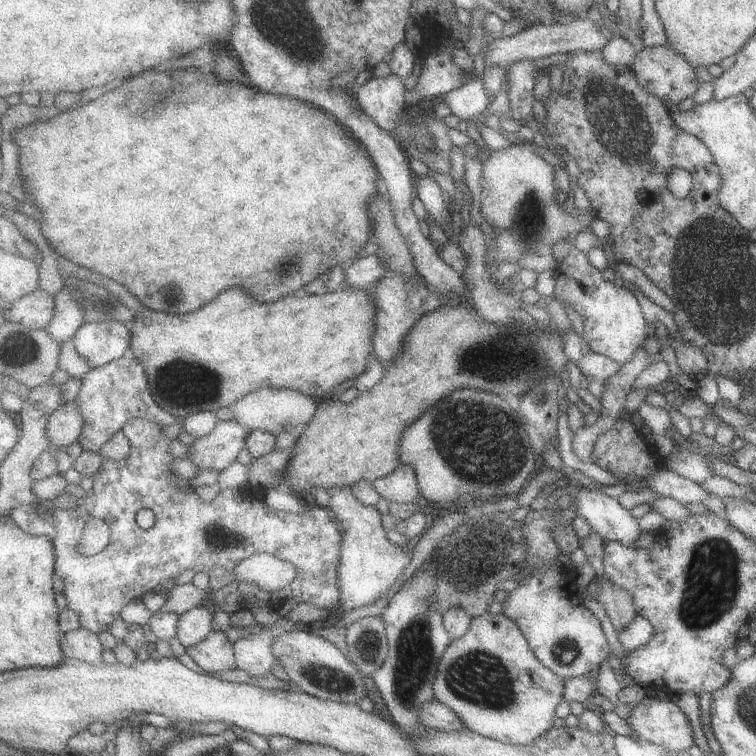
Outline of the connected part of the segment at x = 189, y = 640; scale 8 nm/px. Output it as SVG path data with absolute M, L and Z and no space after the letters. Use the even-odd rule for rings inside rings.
M197 606L179 616L178 640L184 648L193 648L213 632L213 616L206 606Z

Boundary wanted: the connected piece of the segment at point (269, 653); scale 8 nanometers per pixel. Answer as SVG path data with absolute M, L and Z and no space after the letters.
M264 629L260 633L237 639L233 648L238 669L259 678L271 674L275 665L275 656L271 648L275 636L275 631Z

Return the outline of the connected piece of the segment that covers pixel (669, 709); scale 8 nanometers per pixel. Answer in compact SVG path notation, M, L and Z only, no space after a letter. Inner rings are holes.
M645 697L633 705L624 722L629 722L633 732L632 740L637 742L645 740L675 751L687 751L694 744L687 717L668 700Z

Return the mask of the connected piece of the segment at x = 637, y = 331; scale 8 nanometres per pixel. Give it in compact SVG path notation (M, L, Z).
M571 247L567 256L565 256L558 267L554 270L555 290L553 290L553 299L565 306L569 304L569 308L573 308L578 313L581 322L583 322L583 334L581 338L585 340L585 344L589 346L591 353L596 353L617 364L625 364L634 356L635 350L642 346L647 338L645 336L645 328L648 324L641 314L638 302L632 293L632 288L627 285L617 286L612 282L604 280L601 272L591 266L586 257L586 252L581 252L575 247Z

